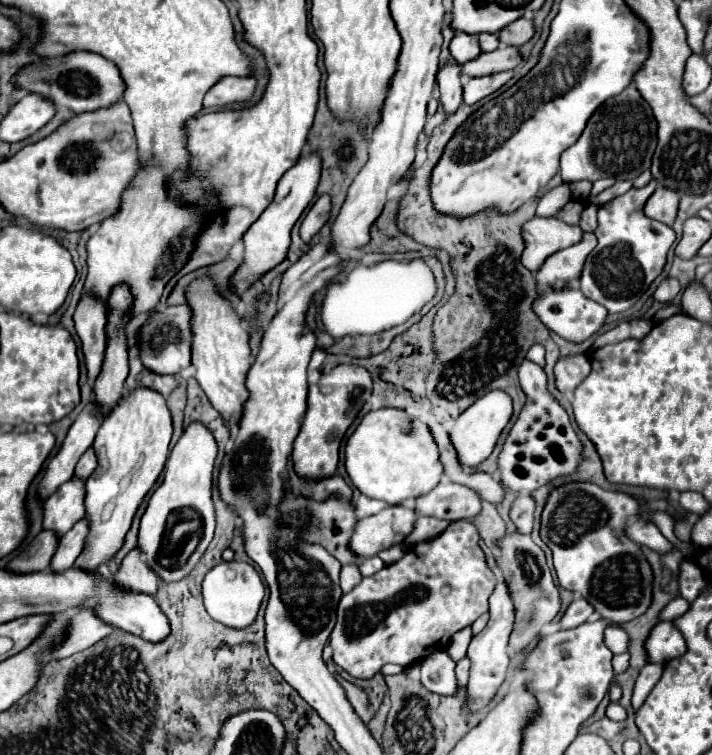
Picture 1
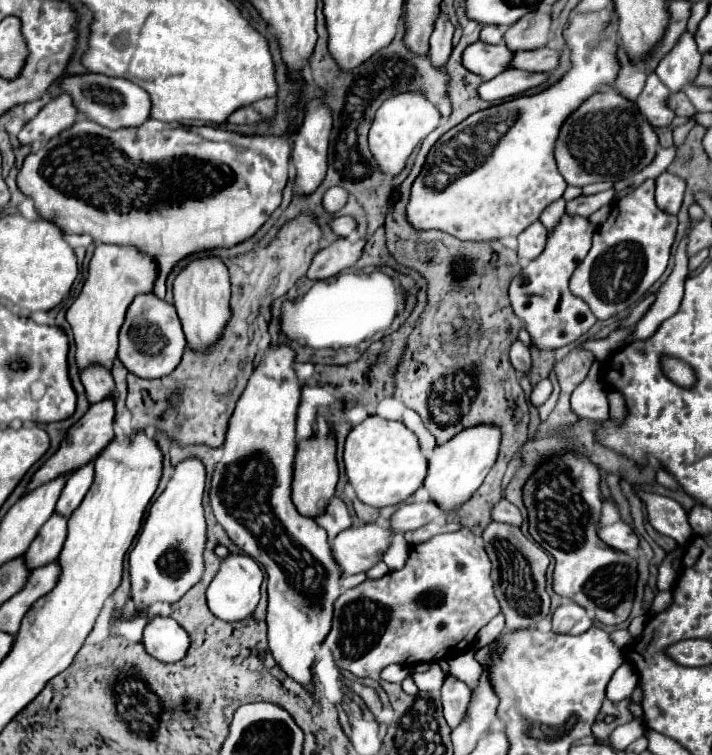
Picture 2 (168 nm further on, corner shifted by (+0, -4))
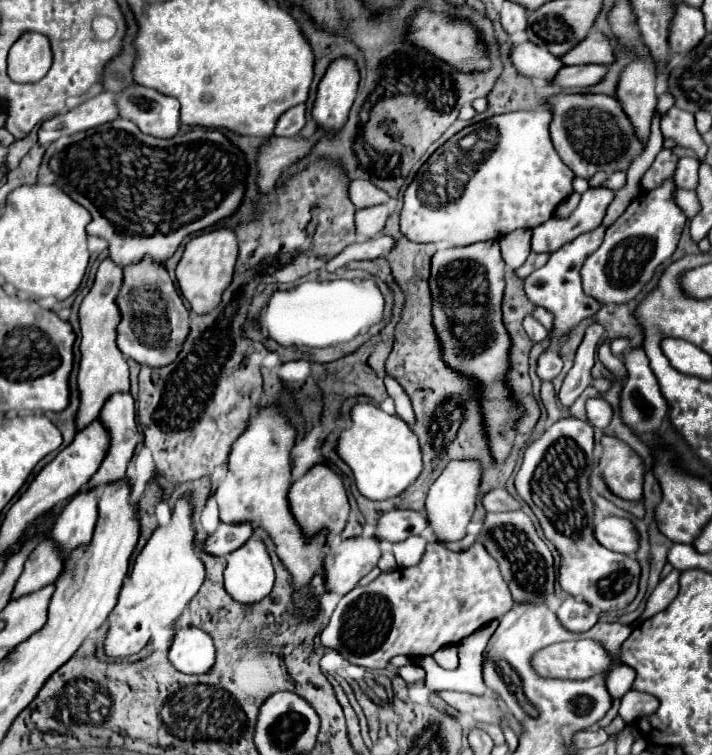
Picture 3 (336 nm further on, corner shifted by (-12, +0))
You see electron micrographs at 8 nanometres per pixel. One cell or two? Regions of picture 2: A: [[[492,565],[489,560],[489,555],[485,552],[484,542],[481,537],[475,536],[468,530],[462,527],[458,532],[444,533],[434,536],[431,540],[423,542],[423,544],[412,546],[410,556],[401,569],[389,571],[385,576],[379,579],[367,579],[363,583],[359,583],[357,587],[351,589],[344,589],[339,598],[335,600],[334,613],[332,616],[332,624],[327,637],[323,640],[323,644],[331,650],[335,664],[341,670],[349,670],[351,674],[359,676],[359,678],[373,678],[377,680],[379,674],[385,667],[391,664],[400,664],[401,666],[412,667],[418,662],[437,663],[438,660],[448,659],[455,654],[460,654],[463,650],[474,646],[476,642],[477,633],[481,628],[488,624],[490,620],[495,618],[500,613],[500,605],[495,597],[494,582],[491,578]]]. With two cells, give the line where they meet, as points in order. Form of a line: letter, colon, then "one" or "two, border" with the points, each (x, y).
A: one

